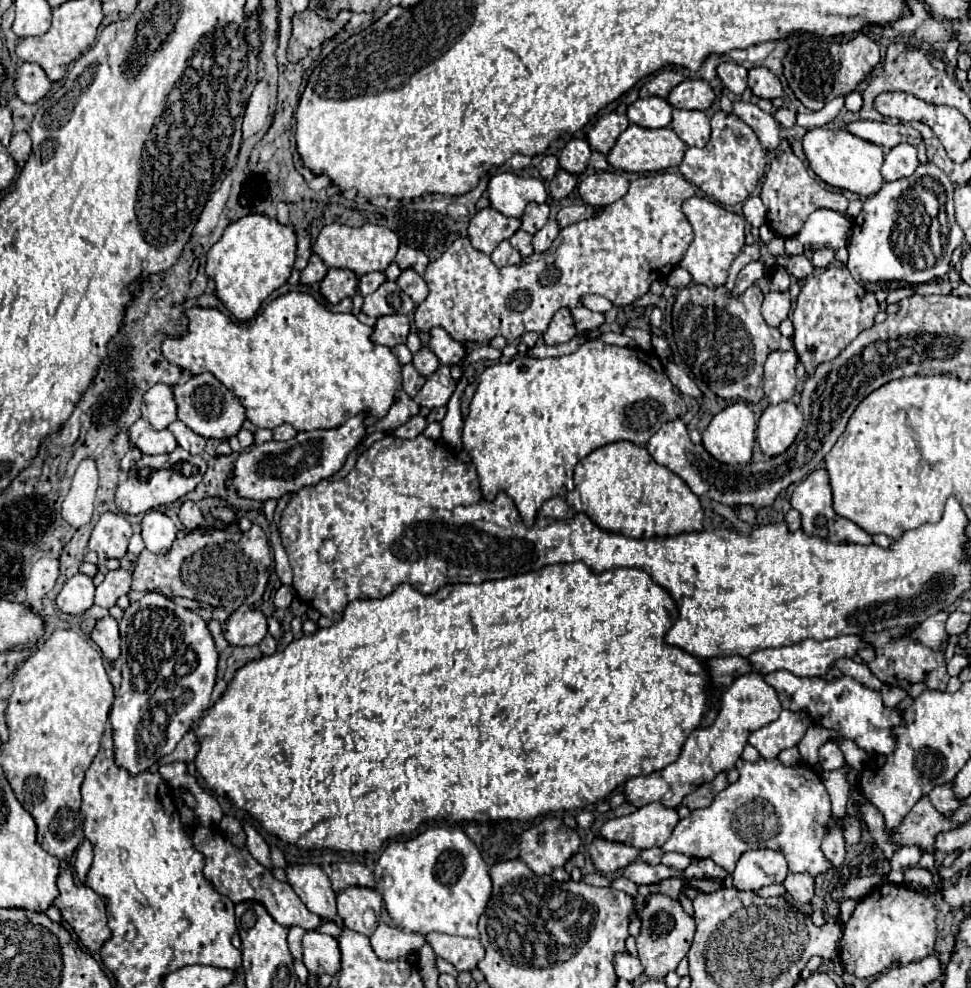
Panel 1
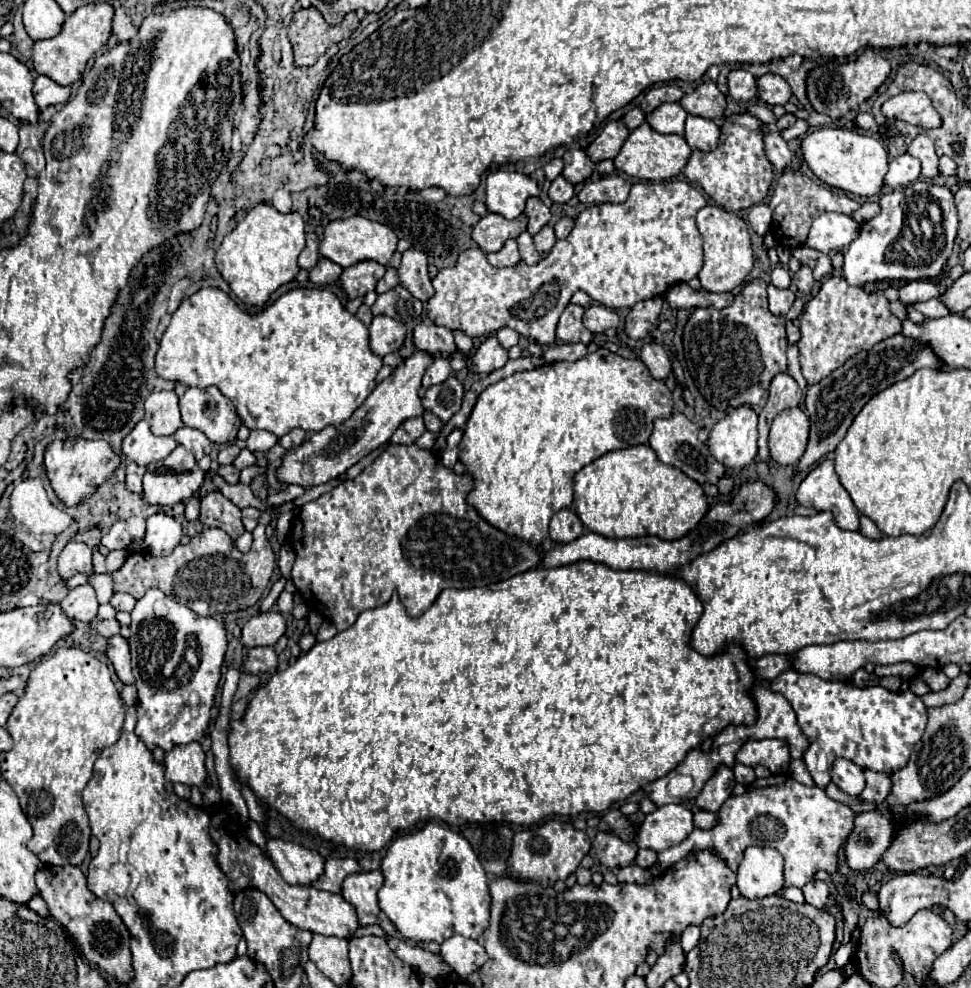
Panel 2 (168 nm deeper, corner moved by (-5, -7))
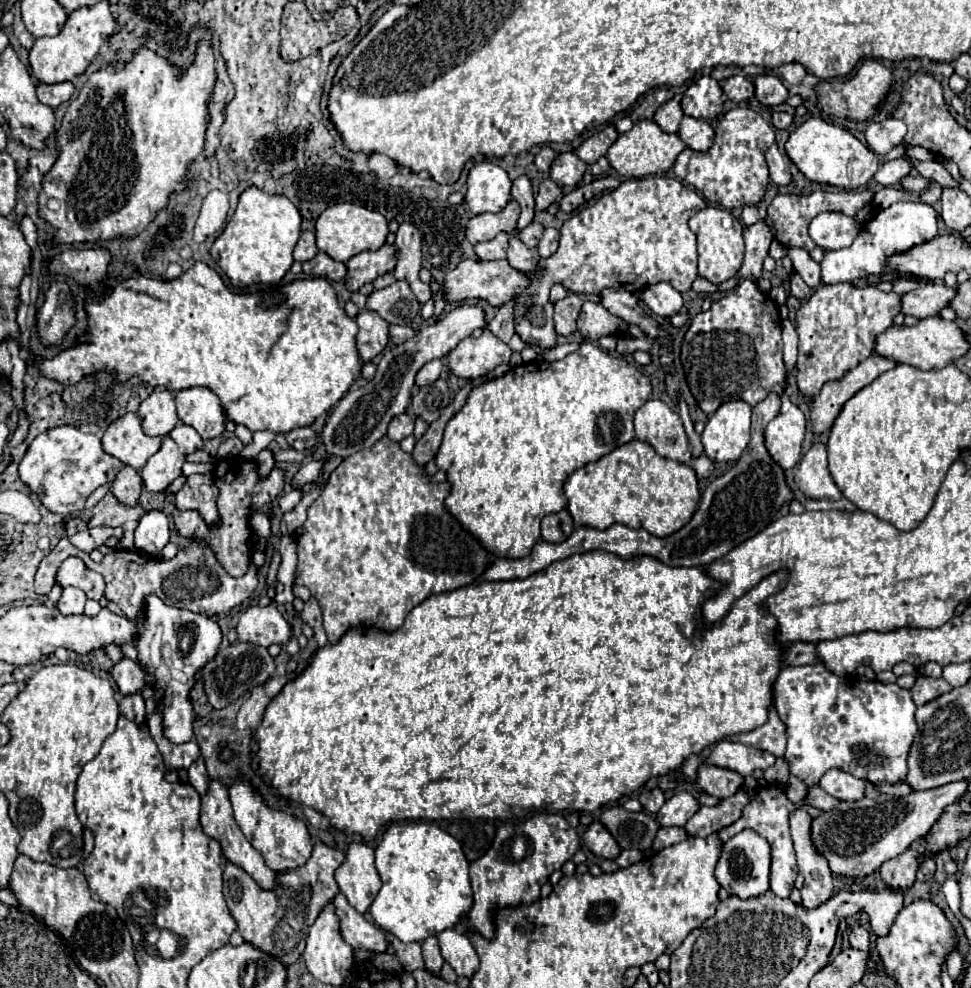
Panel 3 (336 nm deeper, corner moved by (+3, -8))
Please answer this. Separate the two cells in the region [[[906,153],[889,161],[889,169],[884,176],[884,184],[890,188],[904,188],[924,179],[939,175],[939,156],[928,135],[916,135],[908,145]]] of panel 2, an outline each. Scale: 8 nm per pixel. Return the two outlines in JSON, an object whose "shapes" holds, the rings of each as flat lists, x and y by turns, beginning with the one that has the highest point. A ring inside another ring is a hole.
{"shapes":[[[916,135,908,145,907,151,912,157,917,157,921,162,924,179,935,178,939,175,939,156,935,152,935,145,928,135]],[[908,152,889,161,889,169,884,176,884,184,890,188,904,188,918,183,923,177,921,162]]]}

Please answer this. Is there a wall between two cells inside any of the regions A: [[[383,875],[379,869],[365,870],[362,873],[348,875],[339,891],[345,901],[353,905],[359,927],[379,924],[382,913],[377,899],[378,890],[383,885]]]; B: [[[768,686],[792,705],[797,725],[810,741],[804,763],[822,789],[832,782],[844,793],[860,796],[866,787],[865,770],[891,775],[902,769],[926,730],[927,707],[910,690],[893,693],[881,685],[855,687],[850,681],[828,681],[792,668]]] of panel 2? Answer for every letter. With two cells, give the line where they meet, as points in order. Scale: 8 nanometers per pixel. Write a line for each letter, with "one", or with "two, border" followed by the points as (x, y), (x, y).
A: one
B: two, border (864, 770), (852, 760), (838, 757), (829, 769), (831, 781)

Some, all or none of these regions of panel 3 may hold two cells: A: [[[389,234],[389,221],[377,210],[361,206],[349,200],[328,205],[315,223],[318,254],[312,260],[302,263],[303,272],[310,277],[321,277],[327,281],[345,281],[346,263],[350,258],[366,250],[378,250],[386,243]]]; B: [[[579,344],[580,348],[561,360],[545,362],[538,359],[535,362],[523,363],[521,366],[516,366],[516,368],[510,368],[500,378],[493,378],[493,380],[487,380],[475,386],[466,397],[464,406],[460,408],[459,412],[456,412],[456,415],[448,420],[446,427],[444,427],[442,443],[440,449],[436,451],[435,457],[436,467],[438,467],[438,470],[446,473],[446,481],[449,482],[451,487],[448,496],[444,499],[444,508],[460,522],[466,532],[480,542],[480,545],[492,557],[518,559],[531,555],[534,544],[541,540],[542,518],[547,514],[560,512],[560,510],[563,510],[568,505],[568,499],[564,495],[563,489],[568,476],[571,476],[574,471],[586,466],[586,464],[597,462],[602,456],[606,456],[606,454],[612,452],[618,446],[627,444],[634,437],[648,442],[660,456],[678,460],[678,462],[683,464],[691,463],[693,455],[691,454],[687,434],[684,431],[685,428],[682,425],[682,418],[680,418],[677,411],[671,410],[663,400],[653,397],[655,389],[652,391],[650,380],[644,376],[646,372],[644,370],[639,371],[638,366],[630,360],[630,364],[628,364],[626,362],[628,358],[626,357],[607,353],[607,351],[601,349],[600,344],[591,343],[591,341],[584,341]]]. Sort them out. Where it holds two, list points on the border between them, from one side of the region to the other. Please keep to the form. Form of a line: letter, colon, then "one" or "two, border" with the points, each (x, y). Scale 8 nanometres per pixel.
A: two, border (319, 251), (324, 251), (337, 261), (345, 263)
B: two, border (653, 397), (649, 398), (633, 414), (632, 424), (635, 436)

